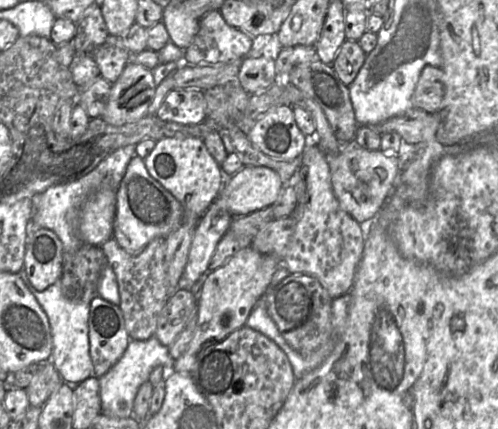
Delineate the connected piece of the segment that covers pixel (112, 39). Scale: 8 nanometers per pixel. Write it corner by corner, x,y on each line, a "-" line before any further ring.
109,35
106,41
92,54
100,76
113,84
129,62
130,51
119,36

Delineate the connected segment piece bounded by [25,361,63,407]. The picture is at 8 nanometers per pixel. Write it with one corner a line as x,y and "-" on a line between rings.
51,361
46,362
25,389
30,406
42,407
62,382
54,364

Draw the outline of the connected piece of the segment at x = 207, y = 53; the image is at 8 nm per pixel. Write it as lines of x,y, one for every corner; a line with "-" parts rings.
209,10
199,20
199,30
184,50
183,63
215,64
245,58
253,38
230,26
218,10

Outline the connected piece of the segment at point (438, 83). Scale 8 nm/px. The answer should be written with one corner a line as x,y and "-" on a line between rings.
426,65
419,76
412,95
413,108
433,114
444,97
443,69

